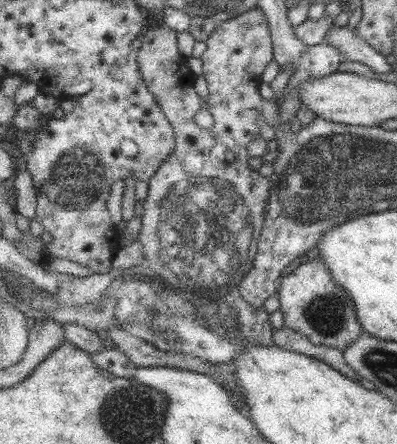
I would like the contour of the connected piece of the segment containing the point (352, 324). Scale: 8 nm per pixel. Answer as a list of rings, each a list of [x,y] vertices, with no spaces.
[[[319,258],[300,265],[283,277],[278,289],[278,298],[286,326],[302,332],[313,344],[331,346],[343,351],[365,333],[357,319],[355,302],[333,279],[329,267]]]

